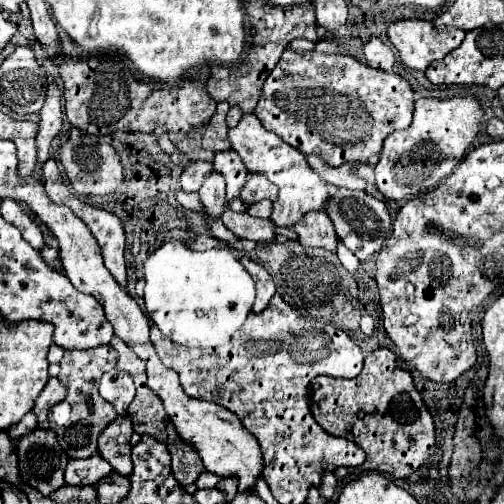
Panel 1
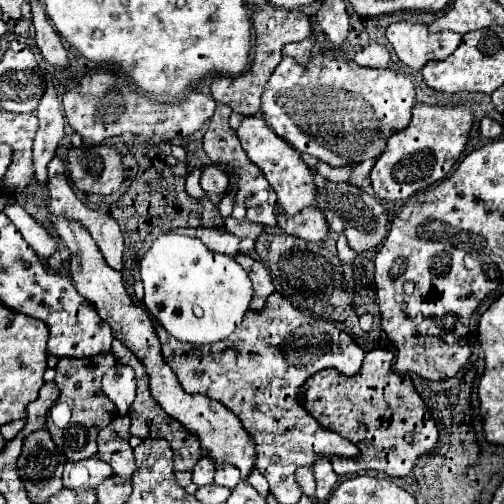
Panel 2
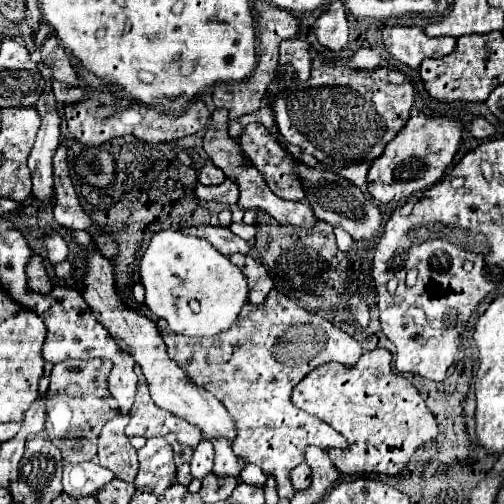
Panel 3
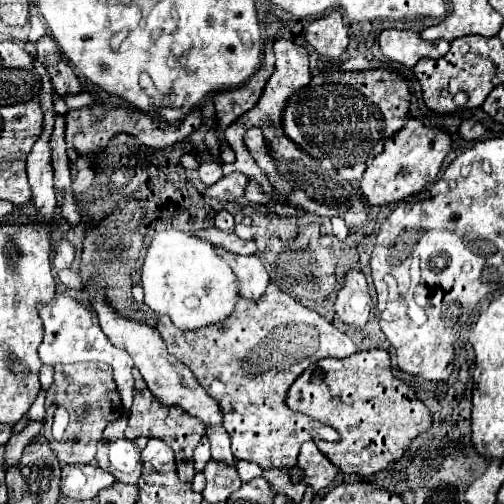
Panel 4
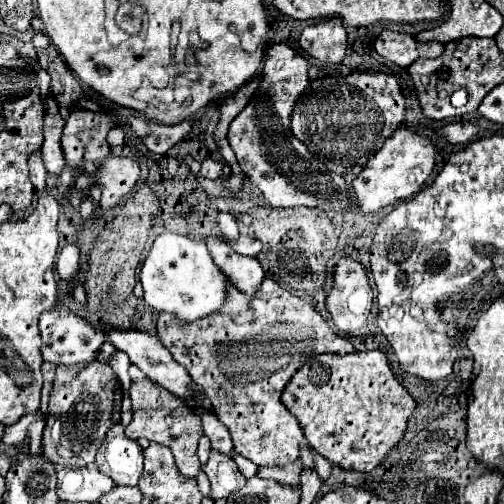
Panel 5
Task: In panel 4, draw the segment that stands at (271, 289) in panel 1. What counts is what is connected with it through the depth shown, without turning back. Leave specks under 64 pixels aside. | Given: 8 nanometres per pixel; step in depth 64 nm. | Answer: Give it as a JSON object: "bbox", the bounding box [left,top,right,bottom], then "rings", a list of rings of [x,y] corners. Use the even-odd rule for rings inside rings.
{"bbox":[216,248,270,300],"rings":[[[216,248],[218,256],[224,256],[224,260],[230,264],[232,270],[236,270],[236,276],[240,280],[240,292],[248,300],[260,300],[260,296],[266,292],[270,284],[270,276],[260,262],[258,256],[240,256],[226,252],[222,248]]]}

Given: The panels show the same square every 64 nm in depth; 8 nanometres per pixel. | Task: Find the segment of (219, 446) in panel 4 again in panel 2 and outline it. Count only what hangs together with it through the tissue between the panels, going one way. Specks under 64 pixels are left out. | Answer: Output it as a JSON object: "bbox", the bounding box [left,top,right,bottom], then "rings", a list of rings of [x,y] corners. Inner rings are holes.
{"bbox":[216,464,240,488],"rings":[[[218,464],[216,468],[216,484],[218,486],[226,486],[226,488],[234,488],[240,482],[240,472],[236,468],[232,468],[230,464]]]}

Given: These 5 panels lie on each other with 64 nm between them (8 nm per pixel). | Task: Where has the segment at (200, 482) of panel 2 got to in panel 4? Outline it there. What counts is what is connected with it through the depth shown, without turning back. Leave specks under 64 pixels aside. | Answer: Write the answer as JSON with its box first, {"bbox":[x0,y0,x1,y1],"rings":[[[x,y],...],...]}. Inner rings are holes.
{"bbox":[194,436,210,472],"rings":[[[204,436],[204,438],[200,440],[200,444],[196,446],[196,450],[194,450],[194,470],[196,470],[196,472],[202,472],[204,466],[208,464],[208,460],[210,460],[210,442],[208,442],[208,438]]]}

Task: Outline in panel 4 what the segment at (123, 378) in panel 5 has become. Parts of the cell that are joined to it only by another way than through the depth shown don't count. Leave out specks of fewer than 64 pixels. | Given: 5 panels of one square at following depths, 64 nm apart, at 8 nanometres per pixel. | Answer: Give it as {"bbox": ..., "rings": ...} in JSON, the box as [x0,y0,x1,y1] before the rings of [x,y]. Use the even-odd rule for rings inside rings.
{"bbox":[38,294,134,410],"rings":[[[56,294],[52,302],[38,306],[40,318],[44,322],[44,342],[40,344],[40,360],[44,364],[72,364],[72,362],[108,362],[114,368],[116,392],[122,400],[124,410],[130,410],[132,396],[134,396],[134,376],[132,376],[132,356],[116,348],[108,336],[102,332],[100,324],[96,324],[96,316],[90,312],[88,306],[80,304],[70,294]]]}

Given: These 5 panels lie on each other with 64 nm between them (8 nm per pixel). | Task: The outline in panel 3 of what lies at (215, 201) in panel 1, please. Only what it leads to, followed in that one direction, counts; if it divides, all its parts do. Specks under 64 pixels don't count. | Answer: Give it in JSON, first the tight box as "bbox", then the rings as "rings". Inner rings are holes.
{"bbox":[198,162,226,186],"rings":[[[206,162],[202,166],[202,170],[198,172],[198,182],[204,186],[218,186],[226,180],[224,172],[220,172],[220,168],[216,168],[212,162]]]}

